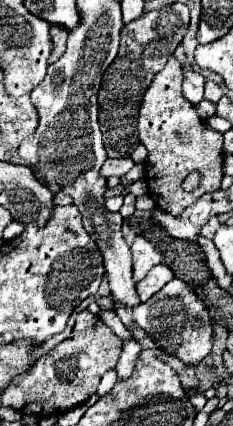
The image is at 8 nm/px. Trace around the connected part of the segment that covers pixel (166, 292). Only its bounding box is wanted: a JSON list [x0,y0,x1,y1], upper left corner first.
[134,279,214,365]

